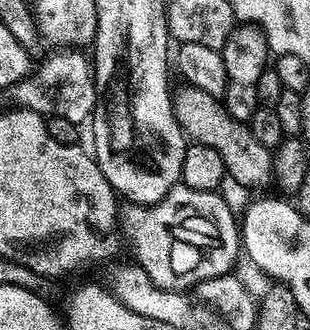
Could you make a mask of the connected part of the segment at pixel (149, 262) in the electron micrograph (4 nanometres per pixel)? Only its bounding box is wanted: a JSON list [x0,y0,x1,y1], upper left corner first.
[119,184,242,292]

